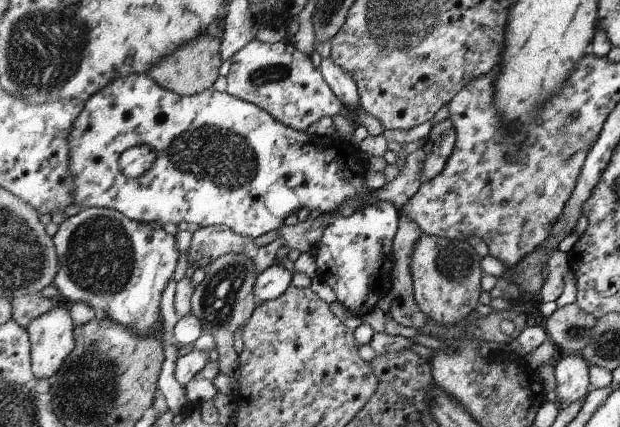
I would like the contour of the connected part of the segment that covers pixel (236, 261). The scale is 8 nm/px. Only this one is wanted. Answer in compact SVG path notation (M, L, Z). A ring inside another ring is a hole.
M225 254L205 266L205 278L193 290L191 313L200 321L204 334L211 334L215 343L214 356L226 376L237 375L237 354L233 349L234 332L248 320L257 307L253 286L256 269L253 259L242 254Z

